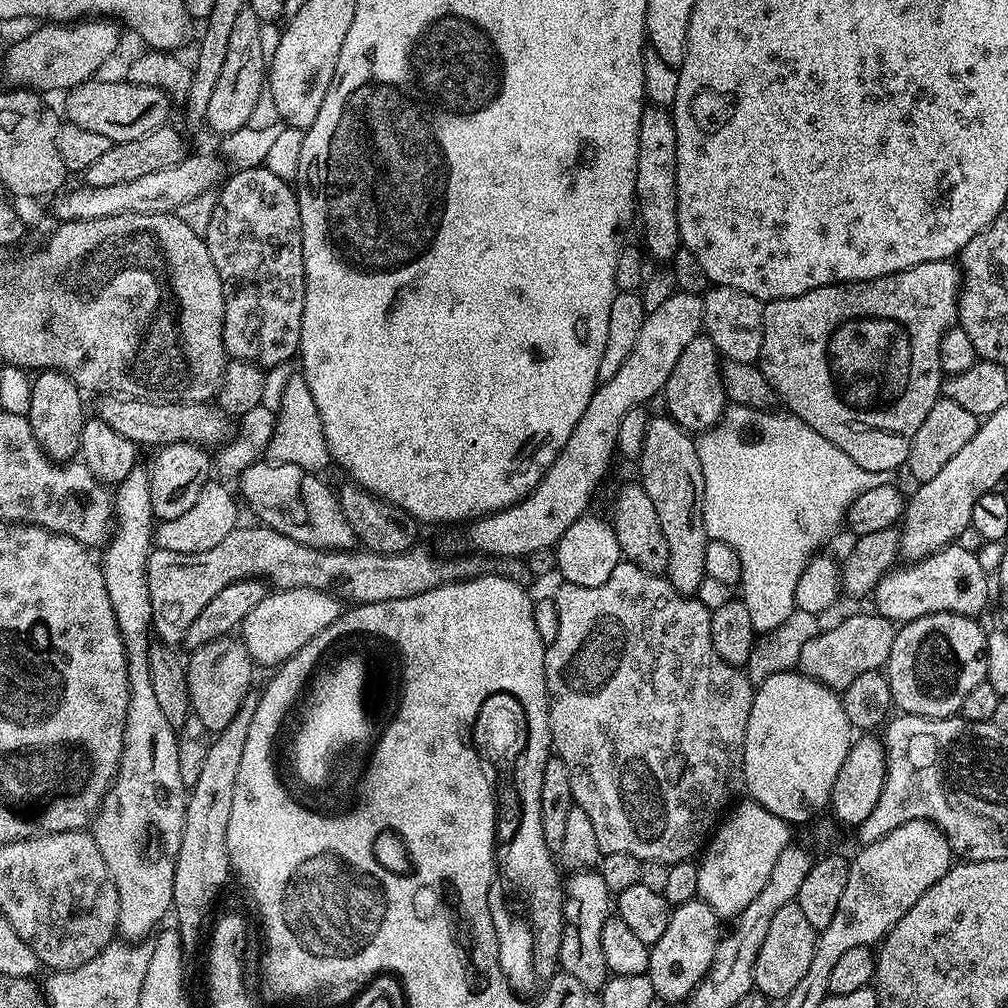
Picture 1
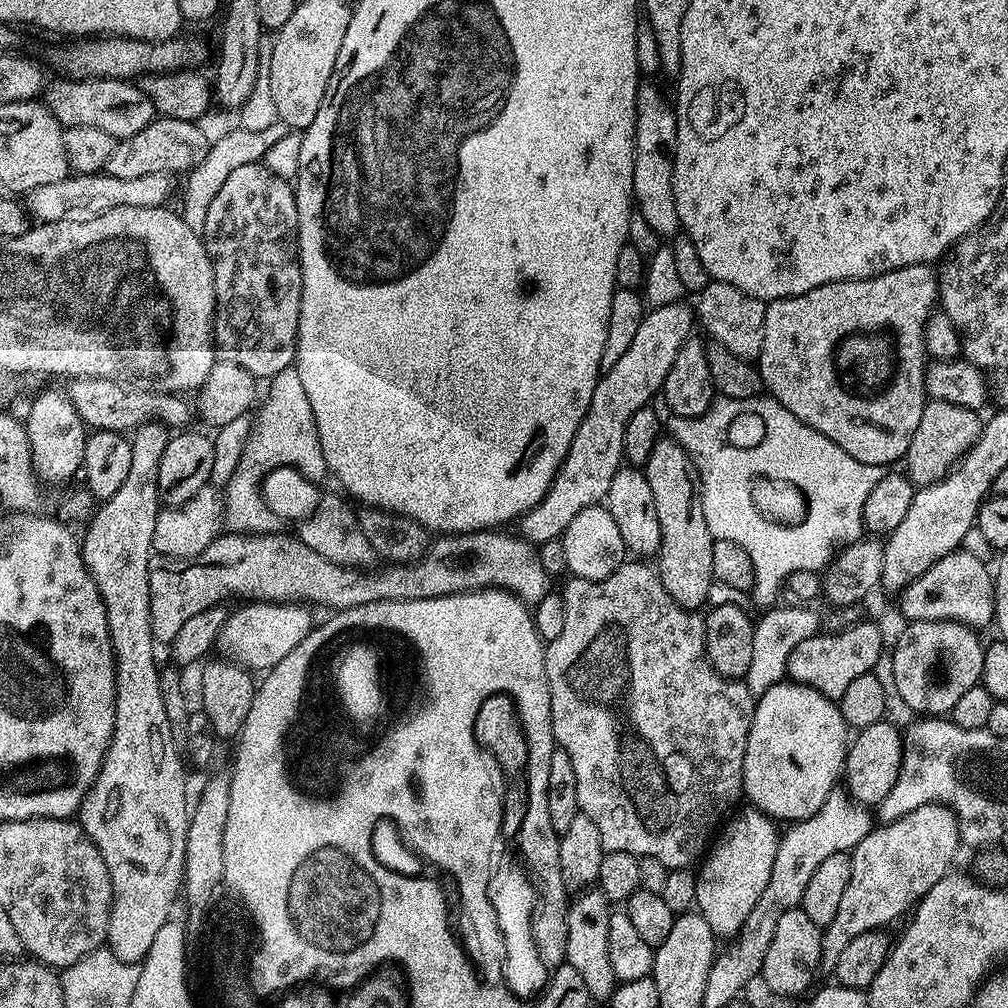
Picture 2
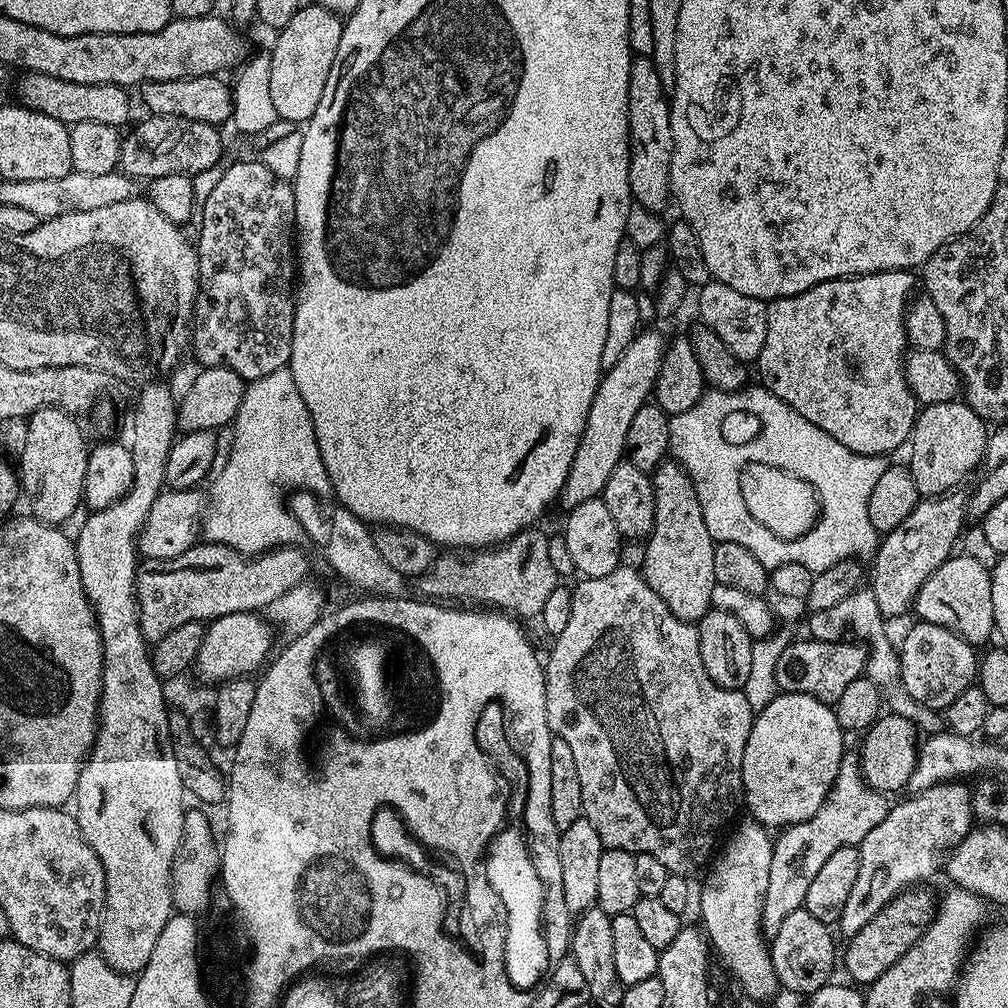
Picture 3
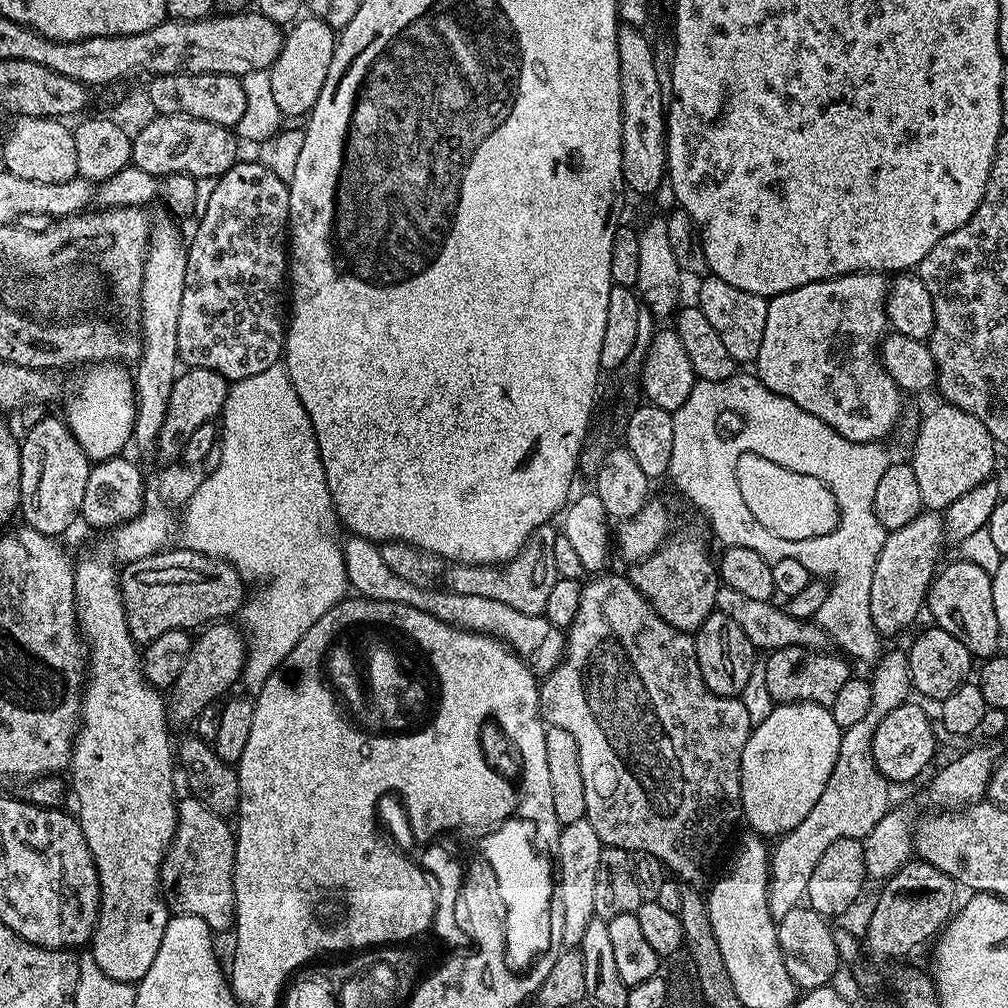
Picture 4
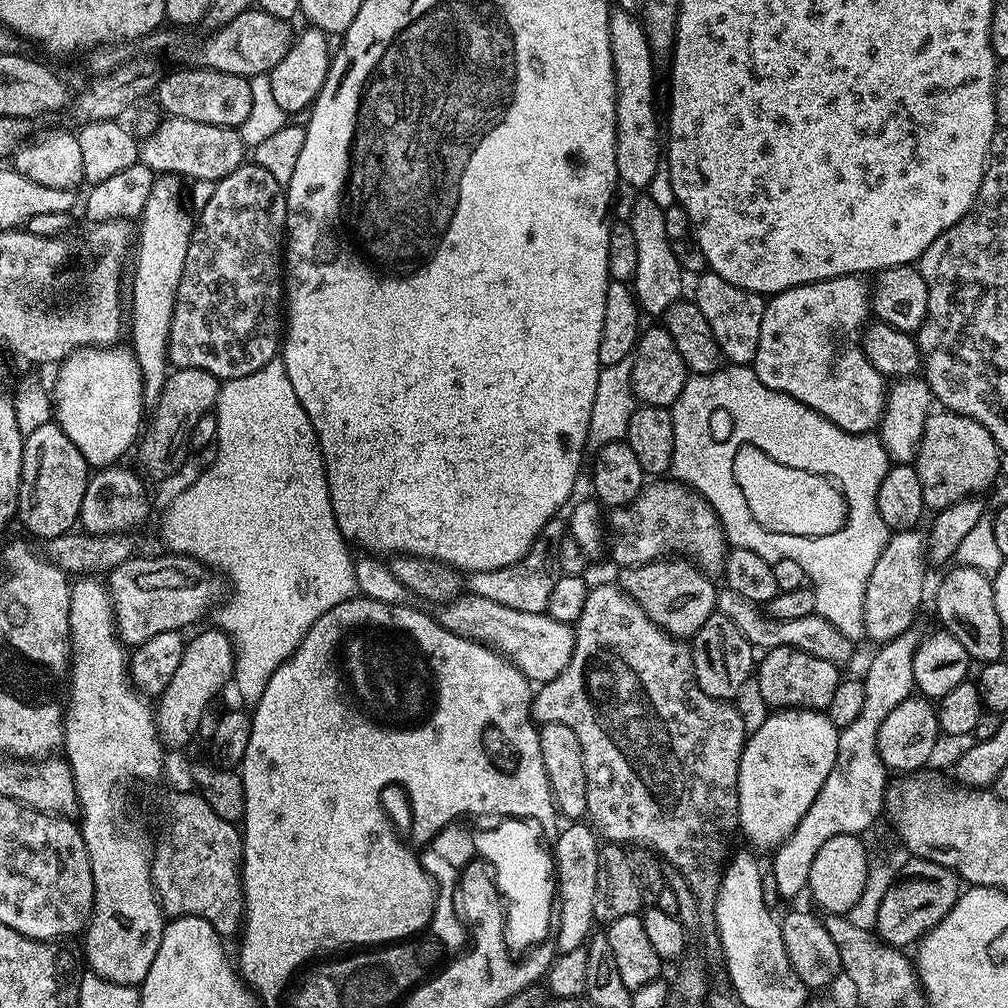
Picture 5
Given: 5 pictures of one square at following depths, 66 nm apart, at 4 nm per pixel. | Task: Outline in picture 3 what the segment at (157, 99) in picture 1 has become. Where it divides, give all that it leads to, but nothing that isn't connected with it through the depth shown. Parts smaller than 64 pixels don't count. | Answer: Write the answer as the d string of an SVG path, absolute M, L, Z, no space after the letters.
M24 72L21 80L14 84L14 96L21 105L35 112L50 114L50 118L58 118L58 122L69 126L78 122L102 122L111 128L120 128L132 116L132 100L129 89L119 88L117 84L79 84L78 82L62 82L62 78L50 78L50 74L41 72Z

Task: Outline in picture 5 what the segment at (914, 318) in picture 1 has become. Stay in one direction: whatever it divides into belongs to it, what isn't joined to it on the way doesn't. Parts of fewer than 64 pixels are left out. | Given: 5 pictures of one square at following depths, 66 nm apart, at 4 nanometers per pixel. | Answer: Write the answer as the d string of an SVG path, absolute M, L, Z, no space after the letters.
M856 274L835 276L775 293L764 306L754 367L760 381L770 386L770 390L793 396L842 430L868 434L879 425L884 413L886 380L864 353L862 327L864 318L870 314L870 292L860 280L863 279Z

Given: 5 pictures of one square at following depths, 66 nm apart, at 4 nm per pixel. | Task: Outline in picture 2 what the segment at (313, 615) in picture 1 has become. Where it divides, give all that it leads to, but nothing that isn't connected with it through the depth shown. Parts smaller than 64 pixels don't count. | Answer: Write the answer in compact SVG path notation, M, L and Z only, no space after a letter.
M244 602L239 606L241 608L237 612L229 613L228 620L222 626L218 648L232 663L253 674L264 674L269 668L278 666L278 662L282 662L282 658L286 658L286 654L290 654L290 650L294 650L302 638L312 633L314 627L313 609L300 602Z

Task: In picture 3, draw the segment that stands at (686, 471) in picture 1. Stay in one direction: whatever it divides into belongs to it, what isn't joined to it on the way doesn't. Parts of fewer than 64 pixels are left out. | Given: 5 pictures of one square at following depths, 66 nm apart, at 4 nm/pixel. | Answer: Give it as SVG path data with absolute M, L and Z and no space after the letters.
M666 458L651 473L651 477L656 524L643 545L642 575L650 590L654 590L654 594L658 594L666 606L670 606L675 616L689 622L698 622L712 608L711 591L717 584L714 578L714 550L717 541L712 539L710 530L706 530L694 482L681 464Z

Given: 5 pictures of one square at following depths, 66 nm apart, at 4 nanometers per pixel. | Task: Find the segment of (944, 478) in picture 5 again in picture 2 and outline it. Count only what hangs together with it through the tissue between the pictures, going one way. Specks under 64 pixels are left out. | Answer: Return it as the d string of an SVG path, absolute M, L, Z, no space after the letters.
M928 400L918 421L918 430L910 438L906 457L906 475L913 485L923 486L938 482L978 442L982 427L979 411L954 406L945 400Z

